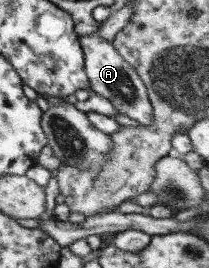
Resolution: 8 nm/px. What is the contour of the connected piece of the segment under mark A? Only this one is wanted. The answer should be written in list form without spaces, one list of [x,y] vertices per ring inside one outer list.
[[[96,31],[91,35],[79,35],[78,42],[83,52],[89,91],[107,99],[118,113],[137,121],[138,125],[151,125],[152,105],[146,87],[136,71],[113,49],[110,42],[99,37]]]

